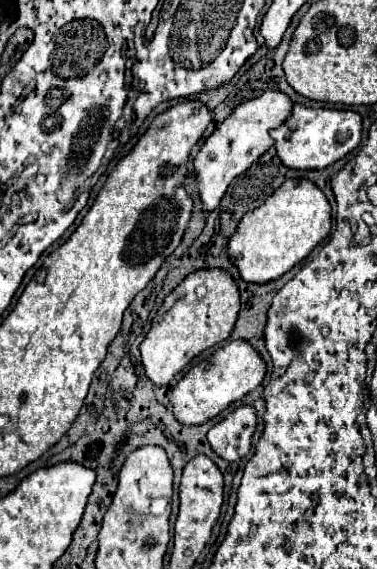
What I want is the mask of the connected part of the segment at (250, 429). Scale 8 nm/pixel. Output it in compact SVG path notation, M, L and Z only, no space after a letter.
M239 406L207 432L207 440L215 454L219 454L227 462L235 462L241 456L247 456L255 428L257 428L255 408Z

